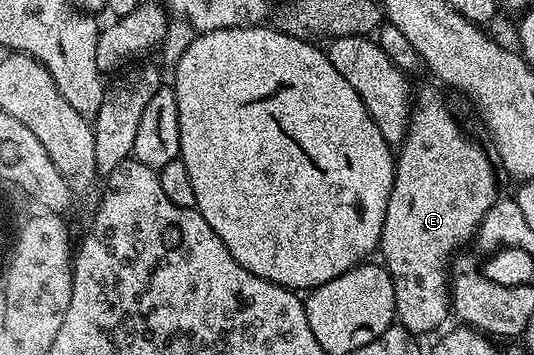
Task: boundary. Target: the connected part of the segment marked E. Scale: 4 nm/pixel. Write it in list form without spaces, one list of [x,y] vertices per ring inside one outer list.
[[[425,89],[418,97],[416,94],[409,115],[409,127],[395,157],[393,186],[379,246],[380,260],[395,287],[396,320],[409,333],[429,333],[451,317],[451,258],[472,242],[481,220],[499,199],[498,170],[491,157],[490,161],[488,155],[461,130],[460,123],[453,118],[452,111],[435,90]]]

